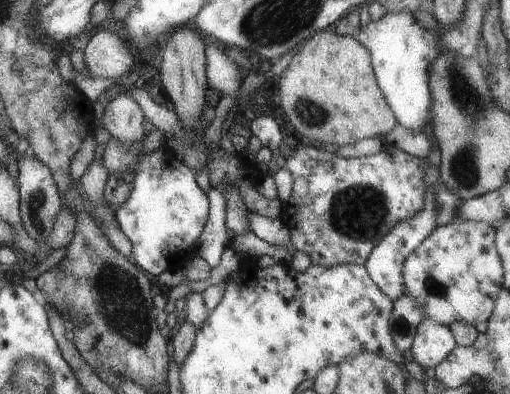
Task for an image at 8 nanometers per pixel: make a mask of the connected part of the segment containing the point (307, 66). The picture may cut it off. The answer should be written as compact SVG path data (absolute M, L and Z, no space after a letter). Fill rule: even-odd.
M322 29L307 38L279 74L280 108L292 128L321 145L354 144L362 138L385 136L397 123L378 88L369 52L351 36Z

